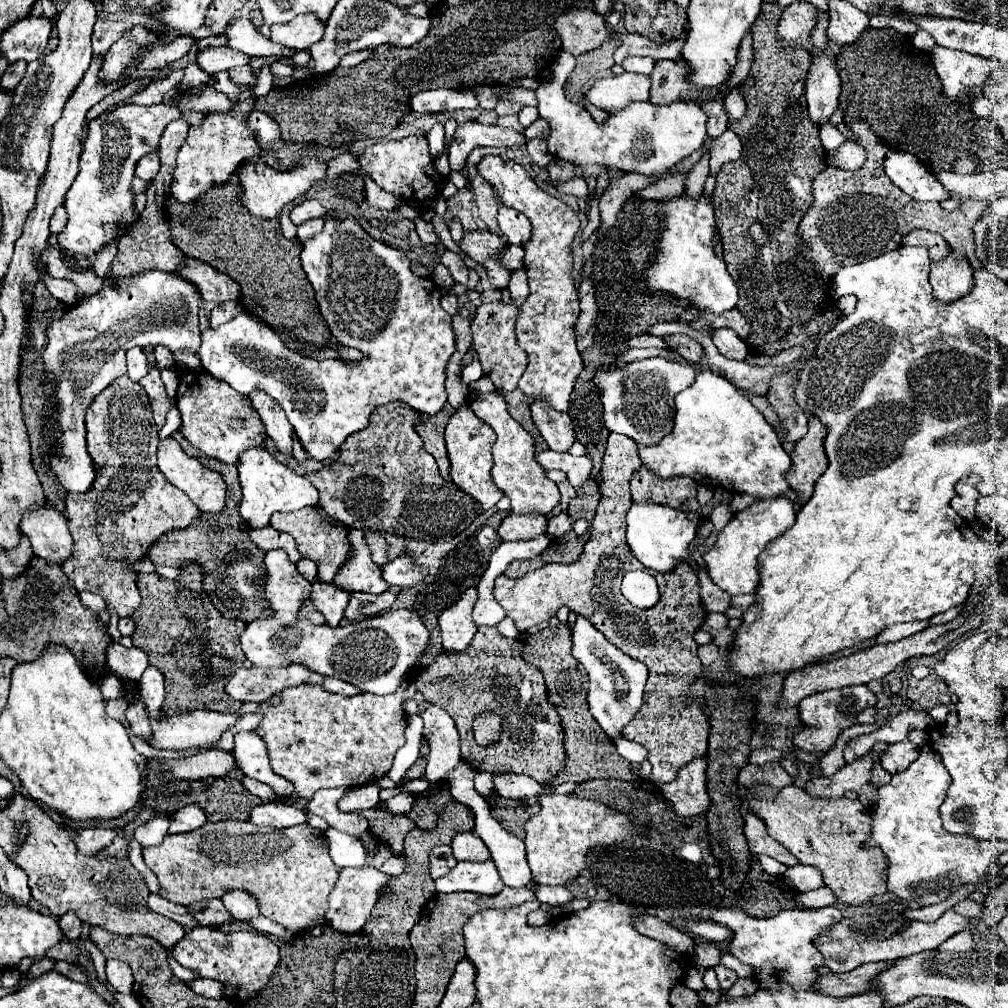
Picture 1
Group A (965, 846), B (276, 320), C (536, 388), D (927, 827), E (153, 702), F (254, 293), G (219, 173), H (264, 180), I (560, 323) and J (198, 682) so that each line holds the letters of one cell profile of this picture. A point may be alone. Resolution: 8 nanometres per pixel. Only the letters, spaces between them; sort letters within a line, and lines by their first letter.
A D
B F
C I
E
G
H
J

